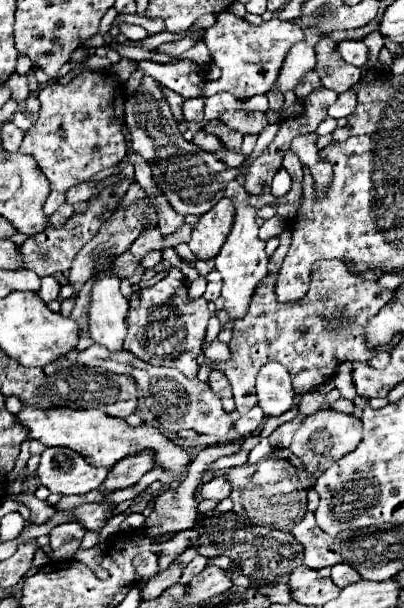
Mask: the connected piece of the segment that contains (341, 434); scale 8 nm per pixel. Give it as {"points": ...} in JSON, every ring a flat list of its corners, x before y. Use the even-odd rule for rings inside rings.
{"points":[[318,410,310,416,298,414,290,422,282,424,280,430,272,432,270,436,270,446,272,448,288,448,292,450,304,466,302,476,298,476,300,484,304,484,306,490,314,488,314,472,316,470,328,470,336,460,340,460,344,454,352,452,362,438,362,423,359,418,352,414,338,414,336,410]]}

